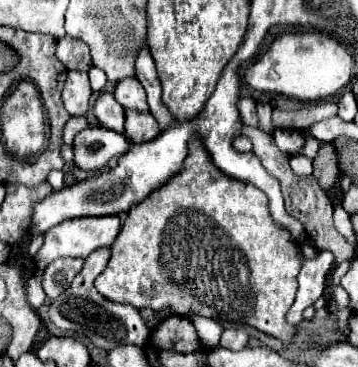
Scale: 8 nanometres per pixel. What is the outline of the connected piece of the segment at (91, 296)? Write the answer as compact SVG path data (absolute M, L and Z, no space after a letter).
M103 247L99 251L93 251L93 255L87 257L87 261L85 261L83 271L73 279L71 287L63 295L59 295L59 299L55 299L55 303L49 305L49 317L59 329L69 331L69 333L77 333L77 335L85 335L93 341L95 347L101 347L107 351L121 347L121 345L143 347L149 337L149 329L145 327L145 323L139 315L139 309L135 309L129 303L109 301L93 285L95 277L107 267L109 259L111 259L111 247Z

